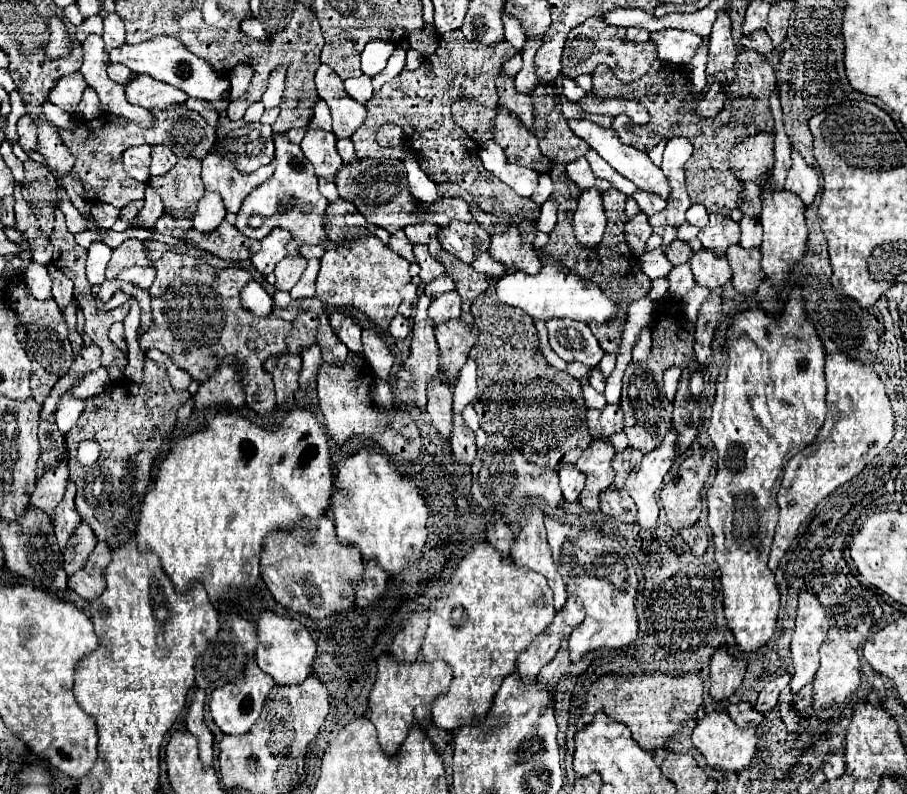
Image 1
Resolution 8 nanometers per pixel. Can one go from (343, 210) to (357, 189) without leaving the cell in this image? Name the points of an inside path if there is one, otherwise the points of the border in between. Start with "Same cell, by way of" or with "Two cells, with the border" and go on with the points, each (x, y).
Two cells, with the border (340, 198), (350, 201), (354, 205), (354, 208), (368, 221), (368, 224), (377, 225), (378, 228)

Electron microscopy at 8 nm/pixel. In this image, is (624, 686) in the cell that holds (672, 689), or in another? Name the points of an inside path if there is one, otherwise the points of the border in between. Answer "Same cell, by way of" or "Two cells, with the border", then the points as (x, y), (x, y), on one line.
Same cell, by way of (663, 679)

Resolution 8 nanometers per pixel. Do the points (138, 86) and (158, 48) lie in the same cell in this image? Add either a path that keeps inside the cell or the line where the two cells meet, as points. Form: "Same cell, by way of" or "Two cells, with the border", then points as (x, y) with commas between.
Two cells, with the border (135, 75), (149, 74), (159, 81), (164, 81), (166, 84), (174, 85), (174, 88), (181, 89), (188, 98)

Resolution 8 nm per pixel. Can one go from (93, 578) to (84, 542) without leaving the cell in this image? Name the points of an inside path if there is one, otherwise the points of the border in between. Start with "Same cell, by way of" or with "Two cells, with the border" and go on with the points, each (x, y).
Two cells, with the border (68, 577), (72, 577), (74, 572), (81, 570), (82, 566), (85, 566), (89, 555), (95, 550), (98, 540)

